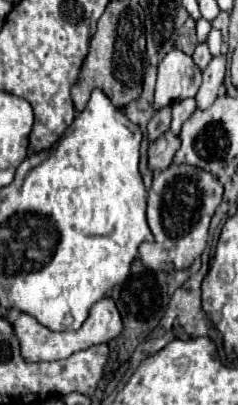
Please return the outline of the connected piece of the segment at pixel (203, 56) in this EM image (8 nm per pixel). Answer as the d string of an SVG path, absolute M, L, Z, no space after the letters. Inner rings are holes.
M197 43L195 53L193 53L193 61L195 61L195 65L197 65L199 69L205 69L205 67L207 67L207 63L211 61L211 53L209 53L207 43Z

